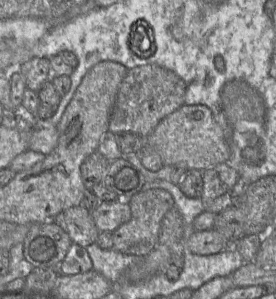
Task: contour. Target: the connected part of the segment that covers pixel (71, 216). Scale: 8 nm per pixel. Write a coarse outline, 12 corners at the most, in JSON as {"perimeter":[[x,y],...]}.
{"perimeter":[[82,205],[60,212],[53,221],[82,247],[100,233]]}

